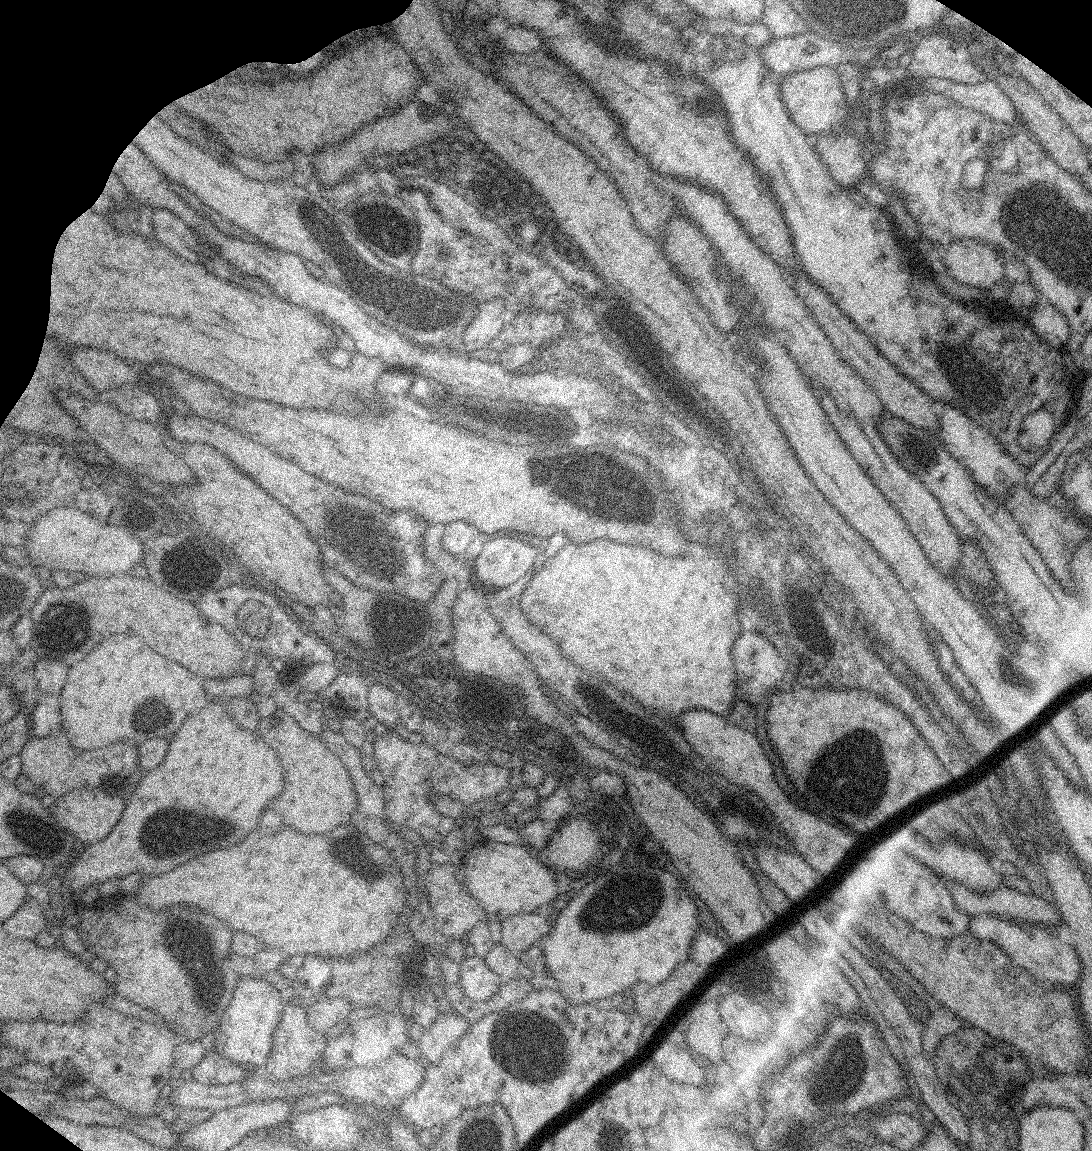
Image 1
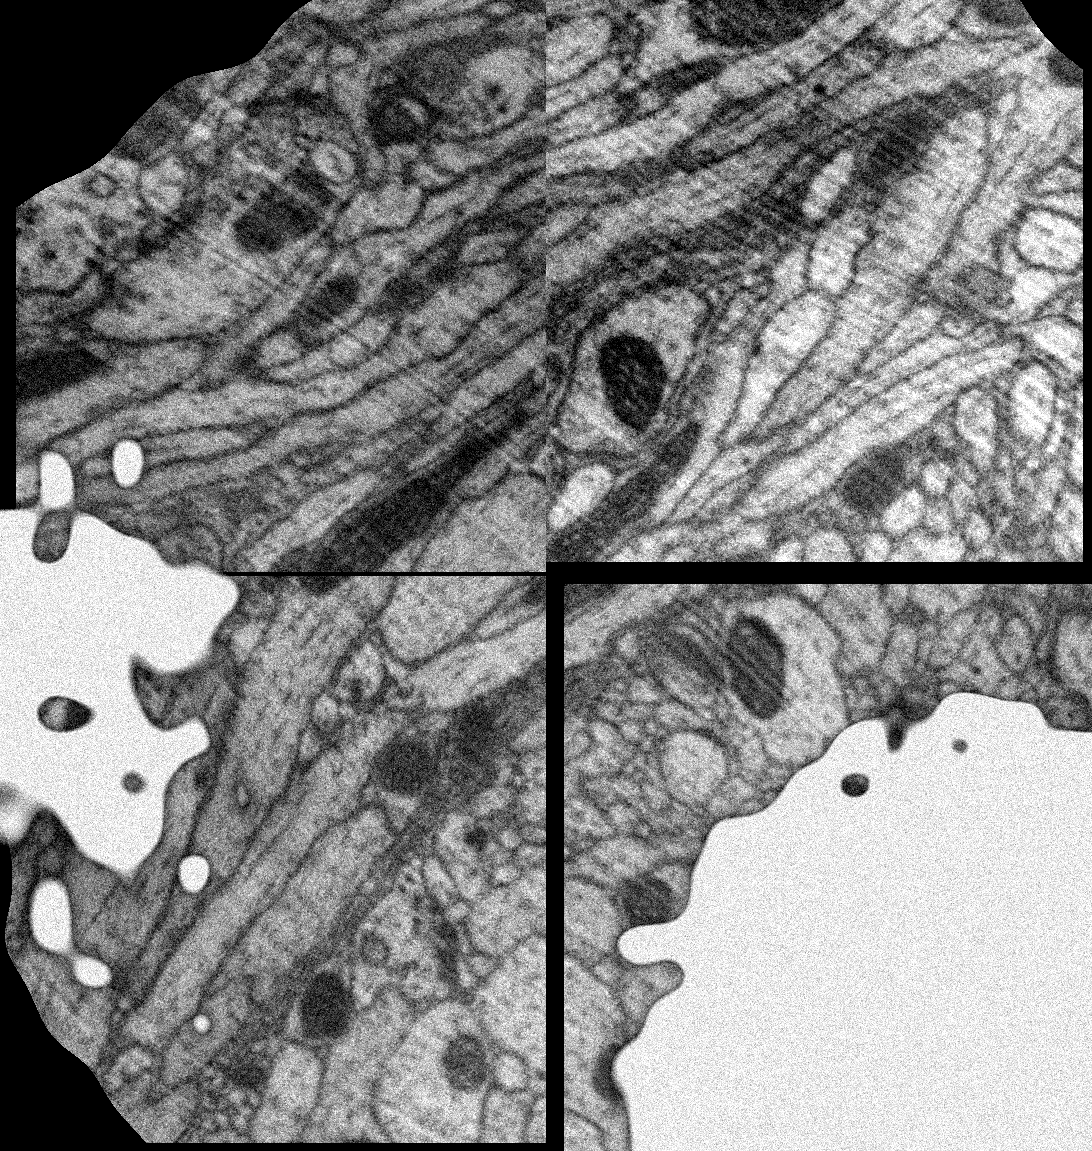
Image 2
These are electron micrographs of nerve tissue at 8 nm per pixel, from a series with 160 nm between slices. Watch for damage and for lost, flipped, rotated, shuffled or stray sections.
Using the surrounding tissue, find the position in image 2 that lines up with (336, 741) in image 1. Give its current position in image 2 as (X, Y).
(505, 860)

